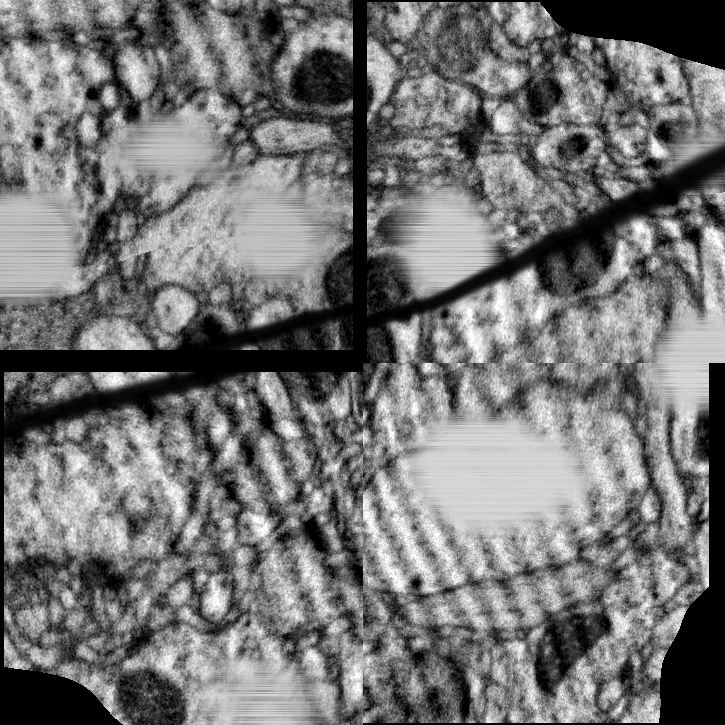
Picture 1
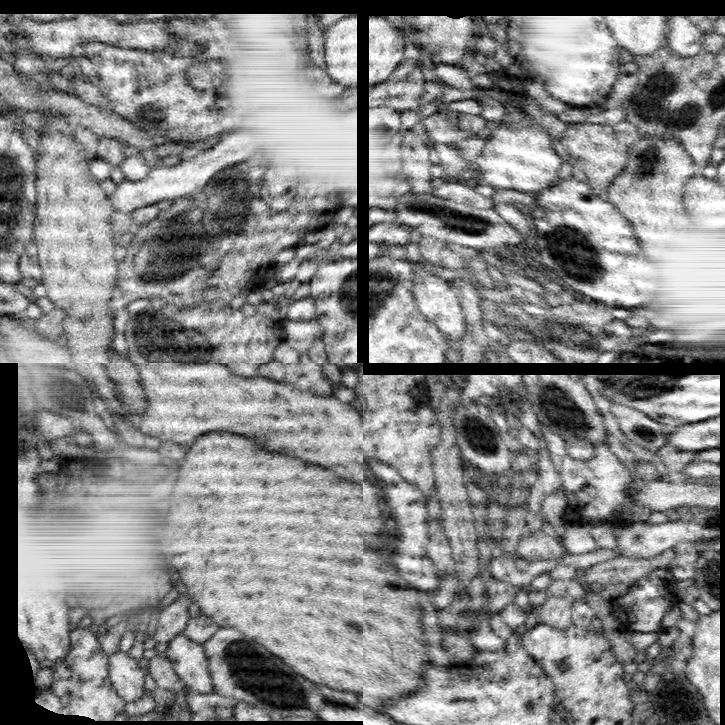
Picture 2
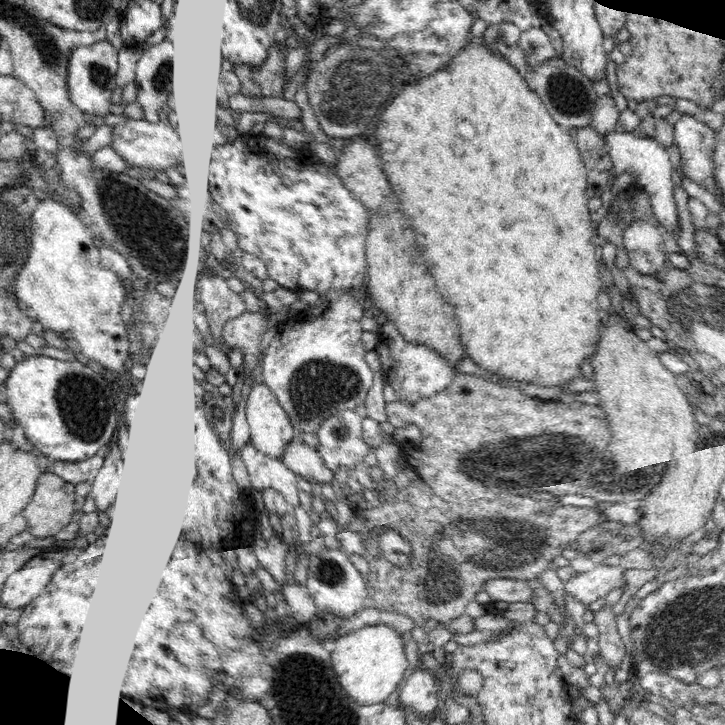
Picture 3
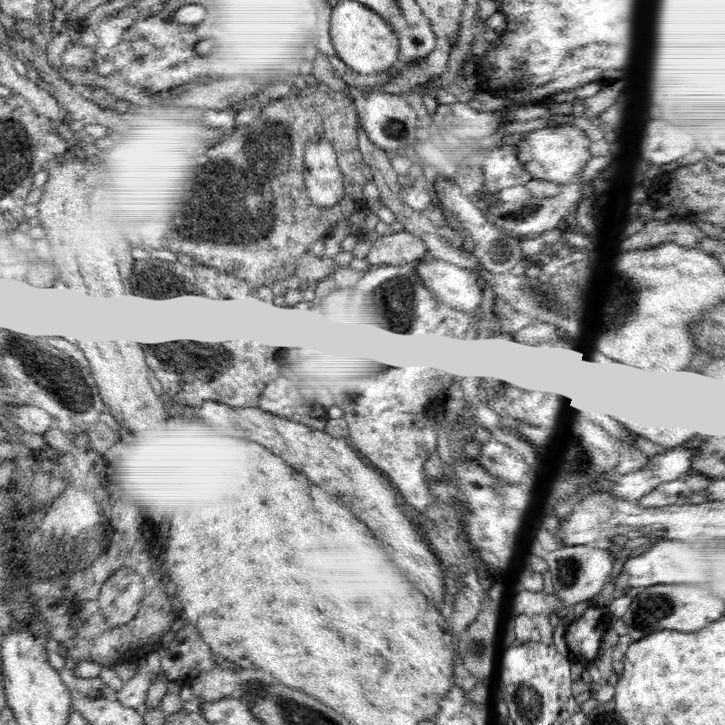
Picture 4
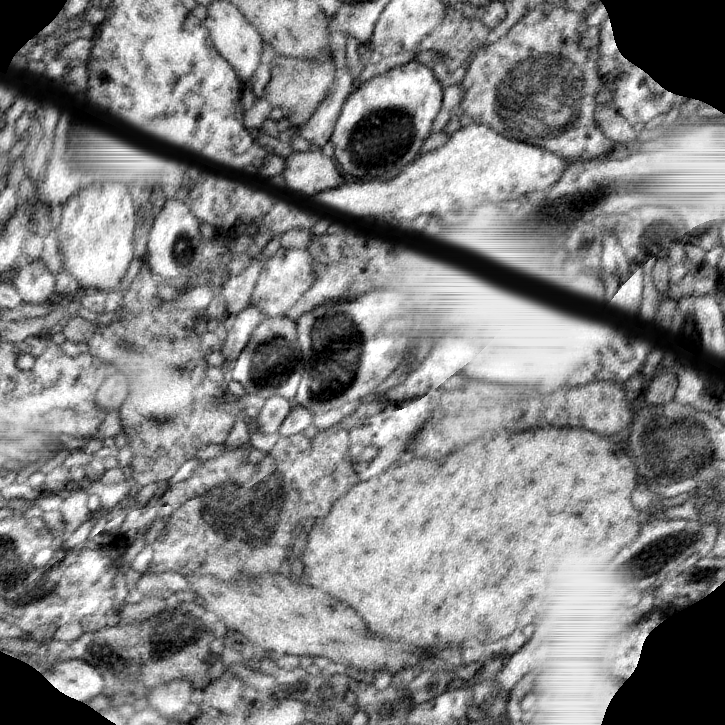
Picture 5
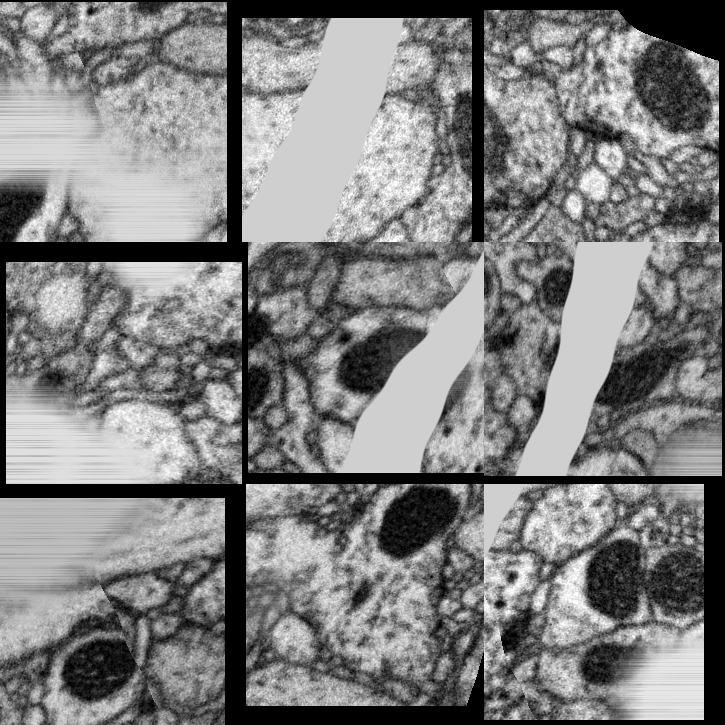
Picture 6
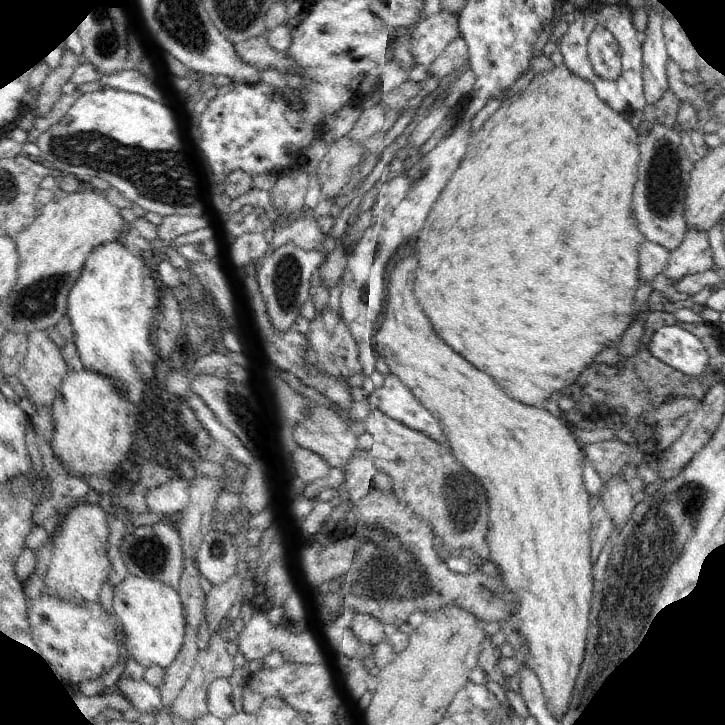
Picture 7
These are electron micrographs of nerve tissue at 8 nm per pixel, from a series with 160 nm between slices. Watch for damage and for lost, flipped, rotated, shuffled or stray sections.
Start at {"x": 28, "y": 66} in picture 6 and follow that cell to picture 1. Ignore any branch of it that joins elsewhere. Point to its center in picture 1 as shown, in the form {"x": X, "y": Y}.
{"x": 674, "y": 532}

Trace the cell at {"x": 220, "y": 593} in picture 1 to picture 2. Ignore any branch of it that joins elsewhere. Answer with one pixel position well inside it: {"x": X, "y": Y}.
{"x": 237, "y": 147}

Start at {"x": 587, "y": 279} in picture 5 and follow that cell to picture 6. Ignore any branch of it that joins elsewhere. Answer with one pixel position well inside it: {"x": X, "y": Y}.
{"x": 661, "y": 246}

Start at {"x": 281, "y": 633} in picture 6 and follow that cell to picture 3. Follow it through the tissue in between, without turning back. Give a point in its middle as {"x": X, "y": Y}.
{"x": 25, "y": 583}

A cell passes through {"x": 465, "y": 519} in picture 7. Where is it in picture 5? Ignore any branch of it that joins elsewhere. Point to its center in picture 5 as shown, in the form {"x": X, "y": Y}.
{"x": 240, "y": 515}

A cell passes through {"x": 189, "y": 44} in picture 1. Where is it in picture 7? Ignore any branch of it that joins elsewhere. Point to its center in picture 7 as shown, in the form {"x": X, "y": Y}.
{"x": 41, "y": 372}

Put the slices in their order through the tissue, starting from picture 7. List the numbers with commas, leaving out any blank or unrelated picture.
7, 2, 4, 3, 5, 6, 1

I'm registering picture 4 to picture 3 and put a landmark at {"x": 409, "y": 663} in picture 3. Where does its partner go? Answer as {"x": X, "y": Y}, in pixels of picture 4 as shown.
{"x": 317, "y": 40}

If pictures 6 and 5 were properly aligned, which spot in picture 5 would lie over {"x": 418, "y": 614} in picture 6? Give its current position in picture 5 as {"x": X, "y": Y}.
{"x": 117, "y": 52}

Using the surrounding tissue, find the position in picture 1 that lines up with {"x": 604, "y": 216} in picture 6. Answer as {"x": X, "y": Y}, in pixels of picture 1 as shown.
{"x": 207, "y": 529}

